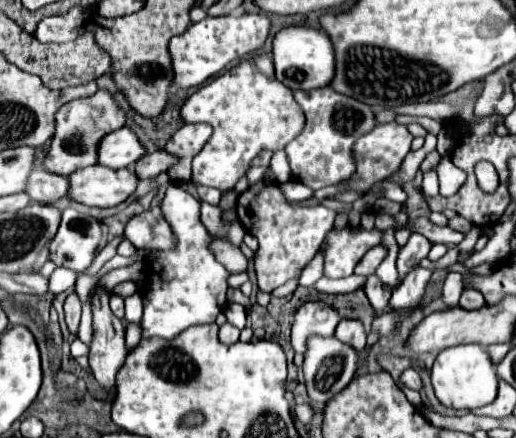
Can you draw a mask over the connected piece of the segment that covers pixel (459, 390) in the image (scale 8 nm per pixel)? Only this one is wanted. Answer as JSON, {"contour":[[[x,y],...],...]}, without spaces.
{"contour":[[[458,345],[458,347],[450,347],[450,349],[444,349],[438,353],[434,367],[432,367],[432,387],[442,405],[452,407],[452,409],[472,411],[476,407],[488,405],[488,403],[492,403],[492,399],[496,399],[498,375],[496,375],[496,369],[484,347]]]}

